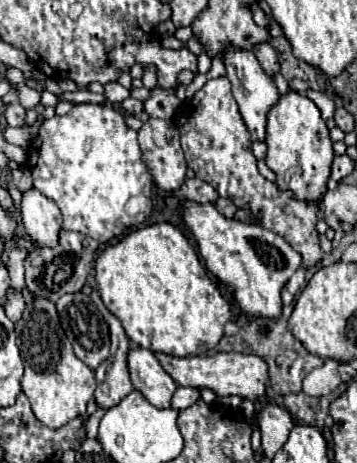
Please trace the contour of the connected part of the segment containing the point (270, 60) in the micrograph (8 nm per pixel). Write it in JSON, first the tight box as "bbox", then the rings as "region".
{"bbox":[254,44,278,78],"region":[[[258,44],[254,48],[254,54],[256,54],[262,70],[274,78],[274,74],[278,74],[278,54],[274,52],[274,48],[270,48],[270,44]]]}

